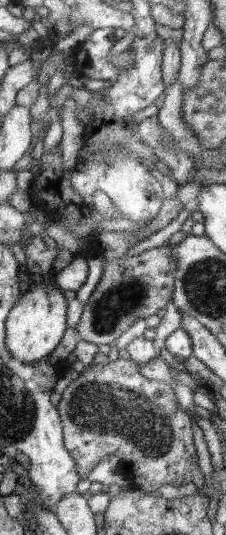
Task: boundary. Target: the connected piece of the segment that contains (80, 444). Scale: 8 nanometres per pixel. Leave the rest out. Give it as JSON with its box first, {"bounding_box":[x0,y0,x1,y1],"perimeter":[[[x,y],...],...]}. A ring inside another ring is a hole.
{"bounding_box":[58,350,205,494],"perimeter":[[[103,350],[103,358],[99,358],[97,354],[94,362],[87,365],[80,376],[61,393],[58,407],[65,424],[65,448],[73,453],[77,462],[77,473],[81,478],[87,479],[99,463],[108,455],[113,455],[117,456],[127,472],[133,473],[133,478],[129,480],[131,485],[143,492],[155,494],[163,484],[177,487],[193,482],[199,489],[203,487],[205,479],[197,464],[188,414],[177,406],[175,392],[169,383],[143,376],[141,367],[135,361],[119,357],[111,361],[106,350]]]}

